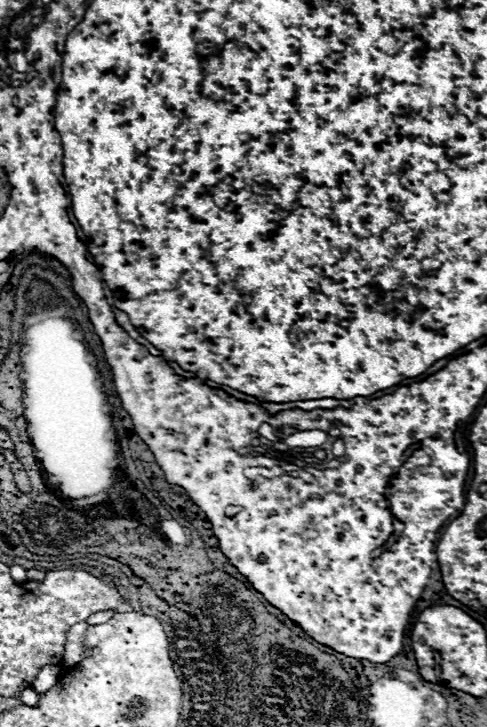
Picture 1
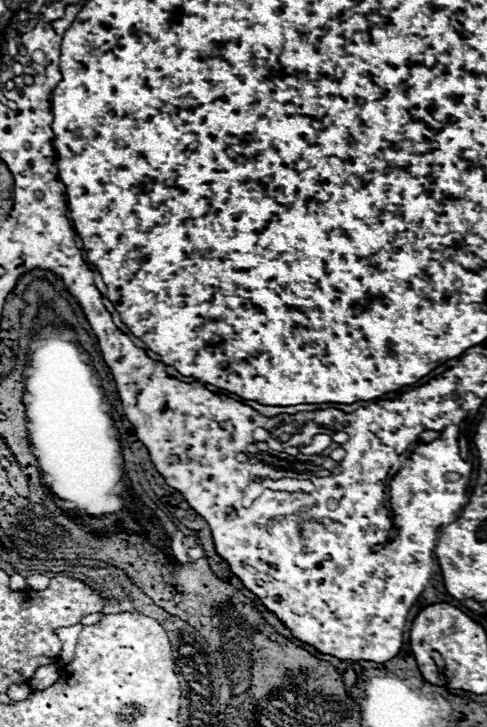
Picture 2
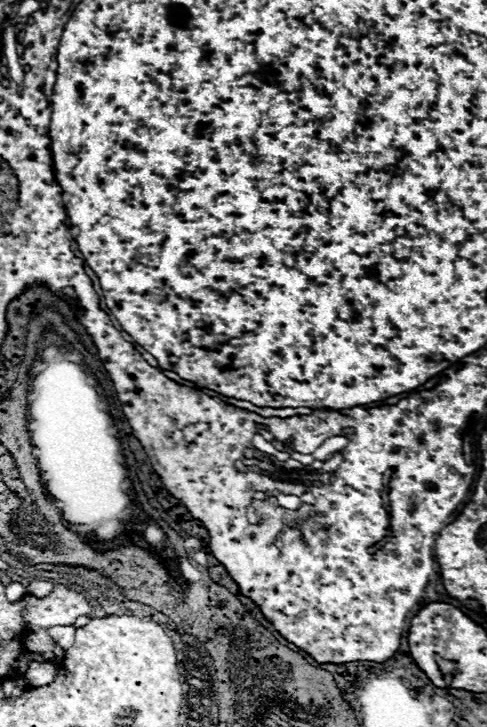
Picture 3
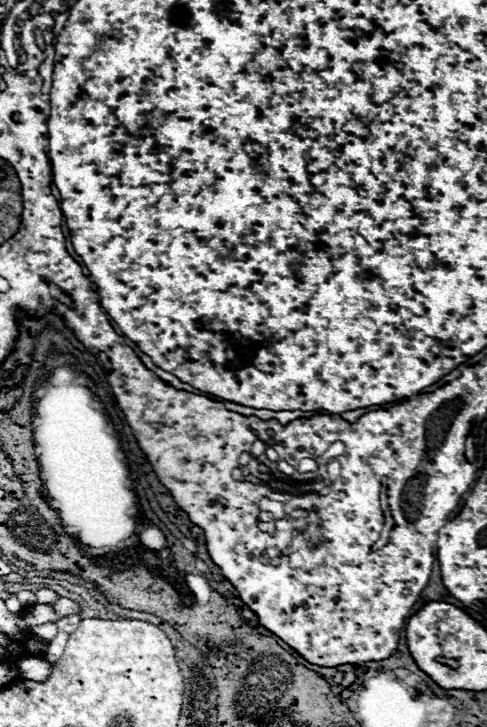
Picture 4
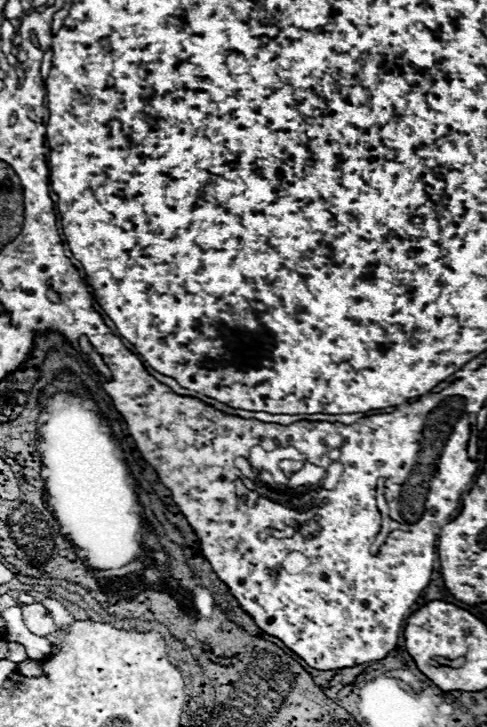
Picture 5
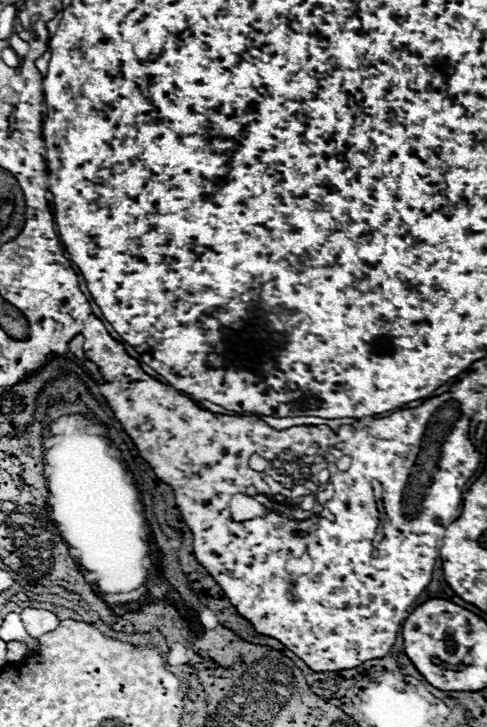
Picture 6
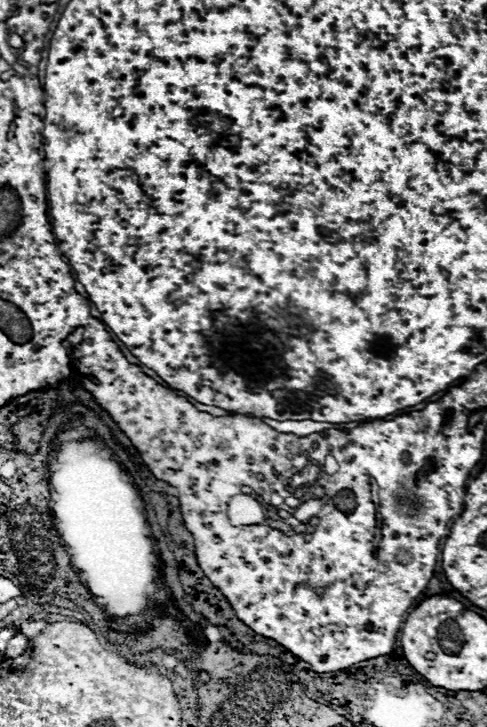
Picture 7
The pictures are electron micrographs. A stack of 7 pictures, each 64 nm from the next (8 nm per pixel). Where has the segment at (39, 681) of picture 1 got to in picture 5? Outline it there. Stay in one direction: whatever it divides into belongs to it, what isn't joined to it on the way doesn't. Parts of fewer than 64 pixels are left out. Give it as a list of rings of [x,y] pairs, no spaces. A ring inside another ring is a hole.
[[[26,658],[18,664],[18,672],[24,674],[24,676],[40,676],[42,674],[42,662]]]

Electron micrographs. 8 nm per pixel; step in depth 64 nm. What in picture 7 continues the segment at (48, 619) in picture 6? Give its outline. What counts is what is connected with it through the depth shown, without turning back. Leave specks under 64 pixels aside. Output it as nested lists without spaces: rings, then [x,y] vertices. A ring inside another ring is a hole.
[[[28,618],[28,620],[22,620],[22,634],[26,636],[26,638],[34,638],[36,634],[40,634],[44,628],[48,628],[52,622],[48,622],[48,620],[32,620],[32,618]]]

